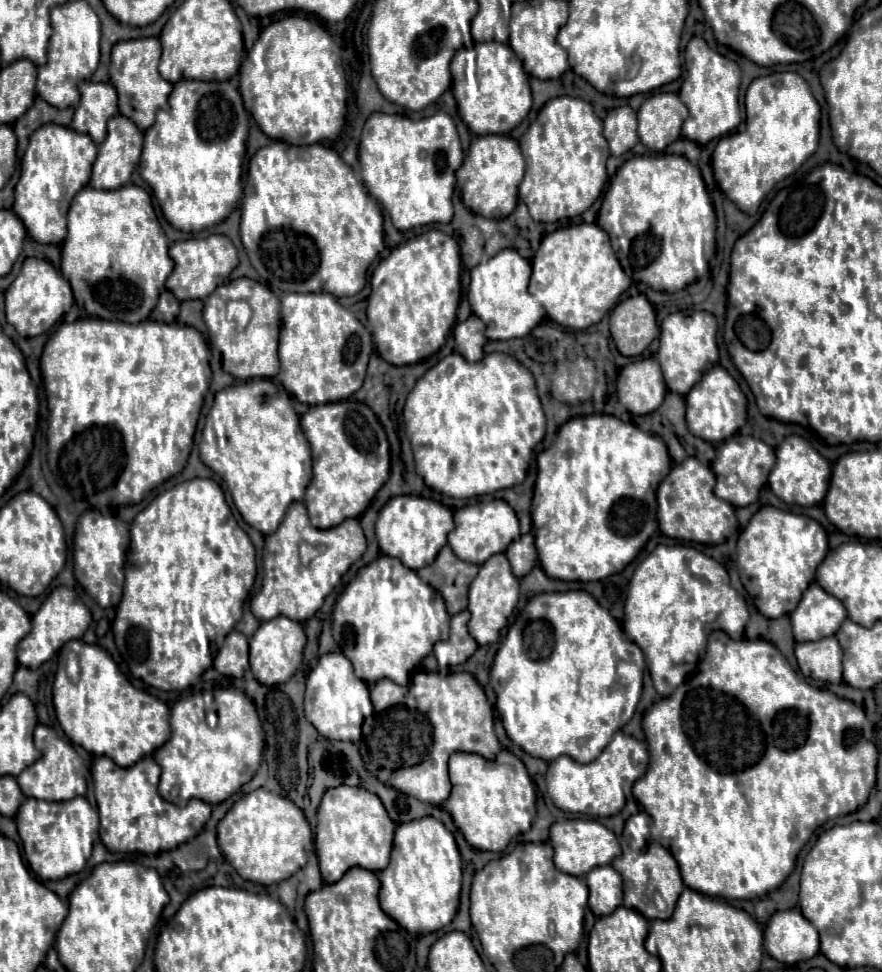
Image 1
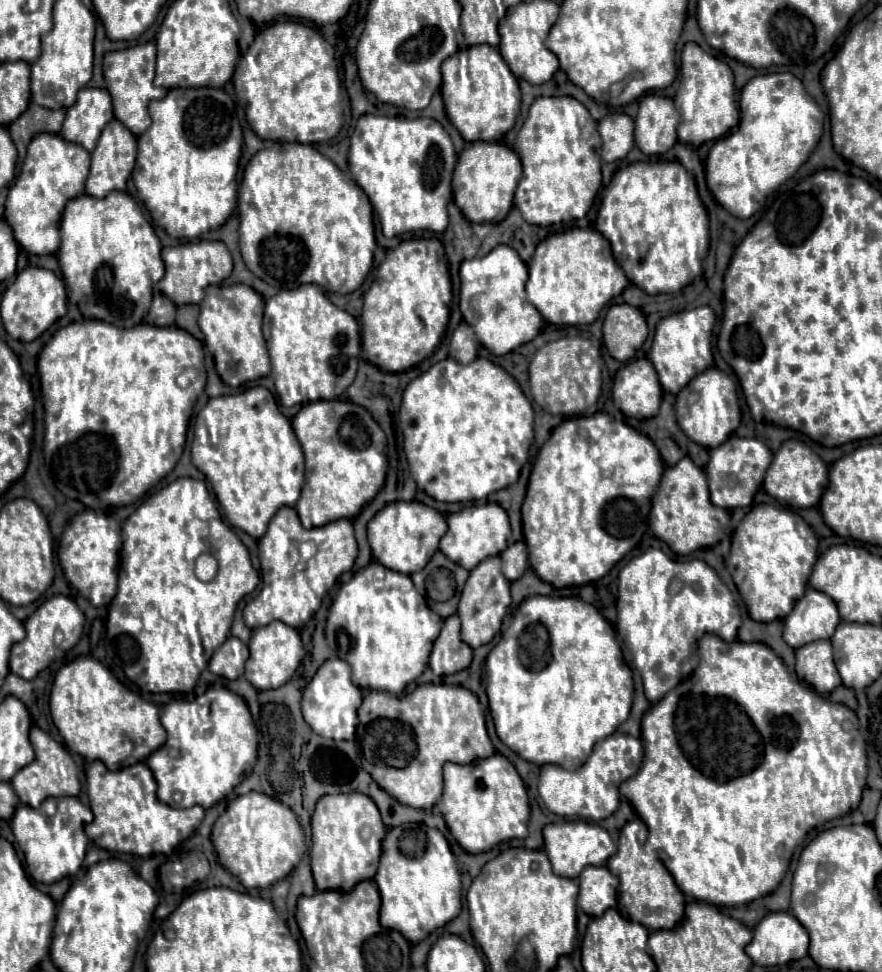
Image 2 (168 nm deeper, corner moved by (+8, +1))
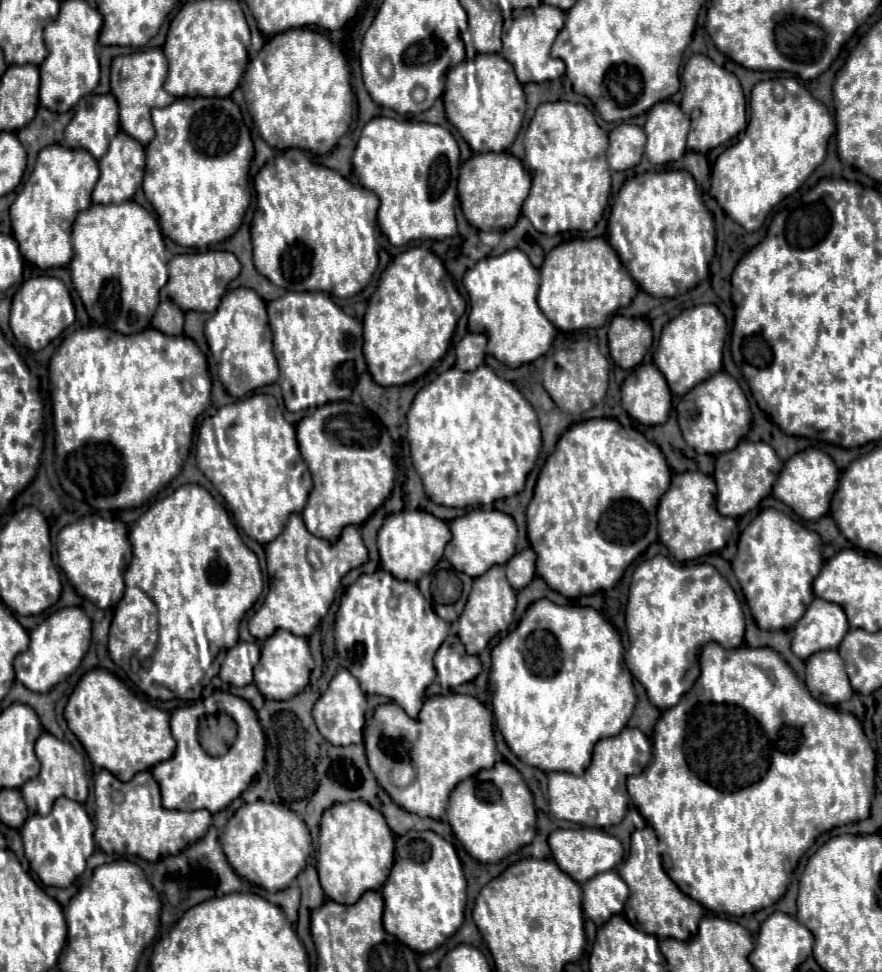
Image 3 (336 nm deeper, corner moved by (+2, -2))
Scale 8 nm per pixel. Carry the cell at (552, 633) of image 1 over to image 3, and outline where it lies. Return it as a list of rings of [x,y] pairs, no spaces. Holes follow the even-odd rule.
[[[538,599],[534,601],[524,617],[520,619],[518,627],[508,633],[491,652],[492,666],[488,679],[488,691],[490,691],[491,705],[494,719],[496,719],[496,725],[500,729],[500,733],[504,735],[504,741],[508,743],[508,747],[512,749],[512,753],[524,761],[526,765],[532,765],[532,767],[538,767],[546,773],[550,771],[568,771],[579,775],[584,773],[588,767],[590,767],[590,761],[592,761],[592,753],[594,753],[594,747],[598,741],[606,739],[606,737],[616,737],[628,723],[628,719],[632,717],[632,711],[634,711],[634,705],[636,705],[636,693],[634,693],[634,683],[632,683],[632,675],[630,671],[626,669],[626,663],[624,663],[624,647],[622,647],[622,641],[620,641],[620,633],[614,629],[614,625],[610,621],[606,621],[596,609],[592,607],[580,607],[580,605],[556,605],[548,599]]]

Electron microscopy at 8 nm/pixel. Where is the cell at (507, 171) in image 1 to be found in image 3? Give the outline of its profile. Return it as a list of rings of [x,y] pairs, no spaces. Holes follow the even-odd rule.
[[[476,153],[460,169],[458,195],[462,213],[468,223],[480,231],[504,231],[510,229],[520,217],[522,201],[530,191],[530,175],[522,161],[512,153]]]

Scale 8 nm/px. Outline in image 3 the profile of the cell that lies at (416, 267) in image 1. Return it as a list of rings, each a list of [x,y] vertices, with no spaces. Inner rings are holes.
[[[414,247],[395,256],[384,269],[376,293],[370,297],[364,315],[364,357],[374,381],[382,387],[404,385],[424,375],[436,361],[444,357],[452,342],[454,327],[466,309],[466,301],[456,291],[442,259],[430,249]]]

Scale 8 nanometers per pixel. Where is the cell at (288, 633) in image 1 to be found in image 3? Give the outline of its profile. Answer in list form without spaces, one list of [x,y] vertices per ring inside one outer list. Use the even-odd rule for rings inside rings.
[[[278,629],[262,643],[262,657],[254,667],[254,685],[264,697],[270,699],[290,699],[294,693],[302,691],[308,685],[310,671],[314,667],[308,641],[290,631]]]

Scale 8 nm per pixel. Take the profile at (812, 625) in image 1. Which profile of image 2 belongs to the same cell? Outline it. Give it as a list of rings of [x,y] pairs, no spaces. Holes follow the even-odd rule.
[[[808,588],[784,620],[784,640],[788,646],[800,648],[808,642],[832,638],[838,624],[840,614],[832,598]]]

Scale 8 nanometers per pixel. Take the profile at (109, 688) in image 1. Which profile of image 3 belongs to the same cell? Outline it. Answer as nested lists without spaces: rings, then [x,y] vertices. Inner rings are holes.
[[[100,667],[82,675],[64,707],[64,719],[92,763],[108,769],[120,781],[130,781],[136,773],[170,759],[176,747],[170,733],[170,715],[141,699],[123,680]]]

